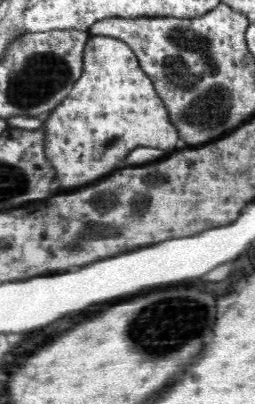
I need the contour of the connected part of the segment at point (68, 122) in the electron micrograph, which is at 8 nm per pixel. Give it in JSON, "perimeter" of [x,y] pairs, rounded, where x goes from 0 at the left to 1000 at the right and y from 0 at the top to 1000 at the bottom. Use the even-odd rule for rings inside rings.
{"perimeter":[[[357,87],[337,106],[325,146],[325,186],[239,260],[176,285],[165,314],[173,334],[184,334],[180,384],[224,421],[239,463],[388,448],[404,433],[431,433],[435,423],[482,411],[490,389],[529,364],[604,364],[647,371],[659,381],[682,376],[702,339],[694,317],[667,300],[663,267],[620,235],[604,205],[545,161],[541,139],[506,111],[443,92]]]}

